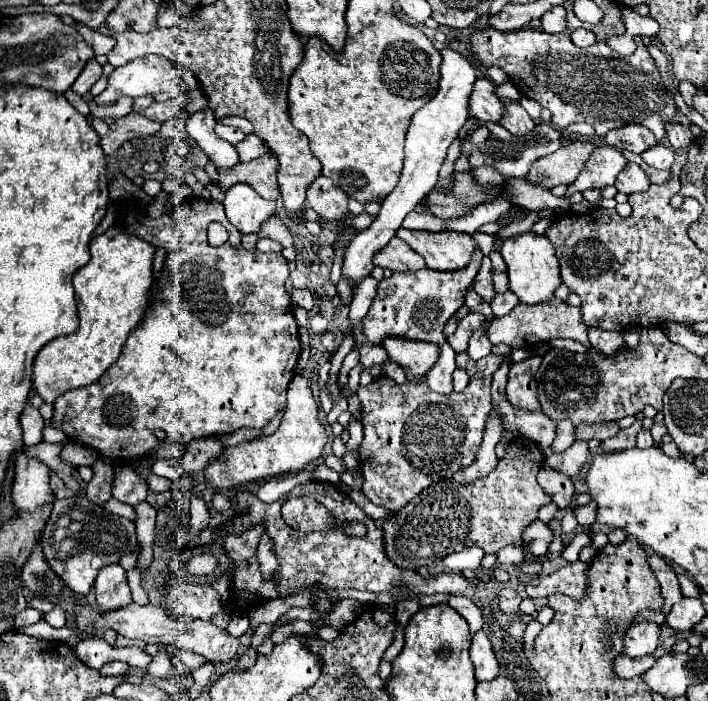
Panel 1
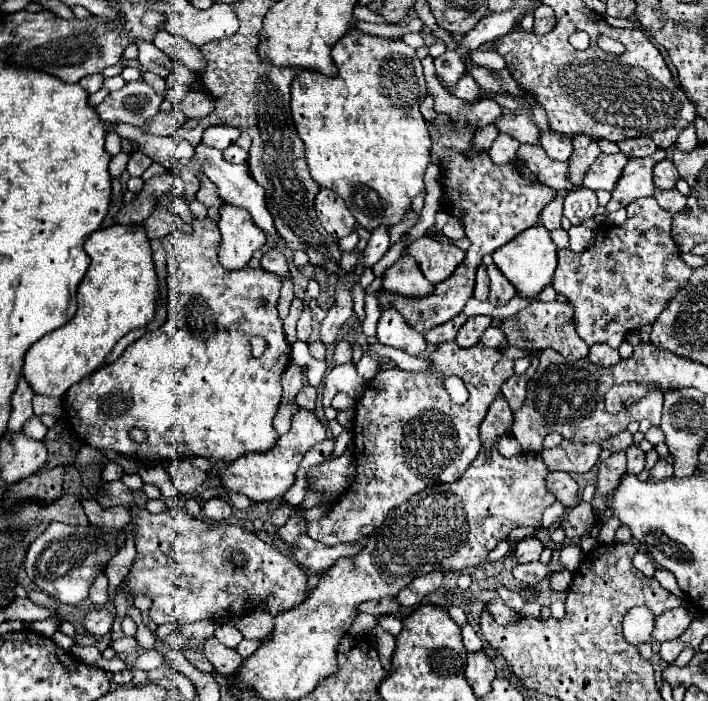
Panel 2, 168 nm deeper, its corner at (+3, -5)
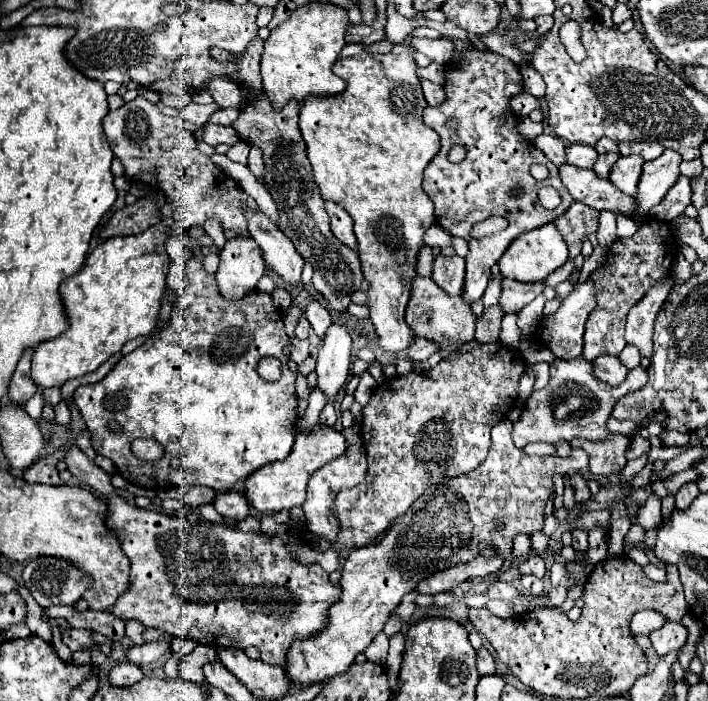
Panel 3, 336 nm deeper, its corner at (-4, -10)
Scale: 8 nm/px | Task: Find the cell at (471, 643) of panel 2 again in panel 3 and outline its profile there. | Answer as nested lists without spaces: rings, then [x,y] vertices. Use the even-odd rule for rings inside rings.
[[[481,648],[477,652],[477,672],[479,672],[479,676],[495,674],[495,662],[493,662],[491,654],[487,652],[487,648]]]

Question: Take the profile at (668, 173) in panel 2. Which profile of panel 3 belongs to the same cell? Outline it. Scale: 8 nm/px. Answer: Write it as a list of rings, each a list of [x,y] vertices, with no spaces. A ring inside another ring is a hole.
[[[679,176],[677,184],[665,194],[665,198],[661,200],[661,204],[657,204],[651,214],[653,218],[661,220],[661,222],[671,222],[673,218],[681,216],[683,210],[691,204],[691,180],[685,176]]]

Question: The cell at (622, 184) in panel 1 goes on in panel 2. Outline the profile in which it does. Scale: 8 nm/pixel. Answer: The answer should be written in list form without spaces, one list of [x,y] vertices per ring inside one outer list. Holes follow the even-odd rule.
[[[658,149],[654,155],[650,155],[650,157],[642,157],[642,159],[630,159],[628,163],[626,163],[626,167],[624,167],[624,171],[622,171],[622,177],[618,179],[618,185],[614,187],[614,191],[612,191],[612,199],[610,199],[610,203],[606,205],[606,213],[604,213],[604,217],[608,215],[608,213],[612,213],[612,211],[616,211],[616,209],[620,209],[620,207],[626,207],[628,203],[632,203],[634,199],[638,199],[638,197],[650,197],[650,195],[654,195],[654,183],[652,183],[652,167],[654,167],[654,163],[658,163],[660,159],[664,159],[666,157],[666,151],[664,149]]]

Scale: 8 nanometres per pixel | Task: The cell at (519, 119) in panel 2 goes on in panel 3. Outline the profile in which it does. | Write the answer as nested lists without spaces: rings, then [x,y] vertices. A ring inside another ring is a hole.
[[[541,134],[533,140],[533,144],[555,164],[555,166],[563,166],[567,162],[565,158],[565,148],[567,144],[563,144],[561,138],[557,138],[555,134]]]

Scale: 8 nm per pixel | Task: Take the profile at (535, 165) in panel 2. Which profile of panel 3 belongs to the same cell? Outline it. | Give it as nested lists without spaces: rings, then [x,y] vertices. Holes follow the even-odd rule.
[[[565,164],[559,168],[559,172],[563,184],[577,202],[583,202],[595,210],[611,210],[621,216],[633,216],[633,206],[637,206],[633,196],[621,194],[613,182],[599,178],[593,170]]]

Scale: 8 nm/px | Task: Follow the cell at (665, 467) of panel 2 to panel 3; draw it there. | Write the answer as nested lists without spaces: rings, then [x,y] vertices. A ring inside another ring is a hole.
[[[649,496],[647,504],[637,514],[637,524],[645,526],[645,530],[657,528],[661,524],[661,500],[657,496]]]

